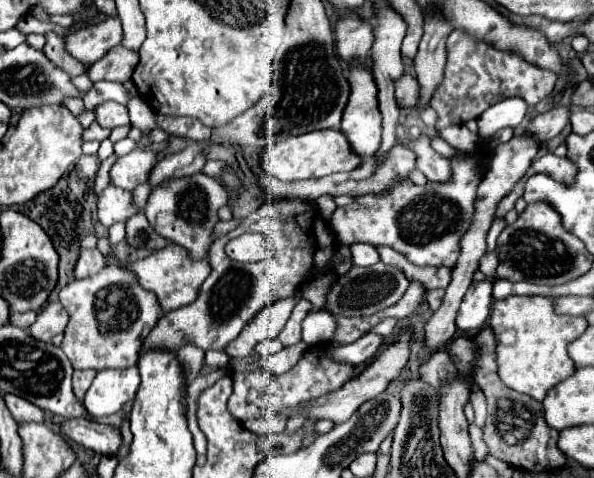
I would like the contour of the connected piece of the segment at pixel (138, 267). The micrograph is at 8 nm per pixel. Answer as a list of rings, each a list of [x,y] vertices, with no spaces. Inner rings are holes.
[[[106,238],[98,240],[98,250],[104,254],[104,258],[108,258],[108,266],[118,266],[122,270],[130,270],[134,274],[136,282],[144,290],[156,294],[156,298],[158,298],[164,312],[170,312],[170,310],[176,310],[176,308],[182,308],[182,306],[194,302],[196,300],[196,290],[200,288],[200,282],[204,282],[204,278],[208,276],[208,260],[198,260],[198,262],[190,260],[186,256],[184,248],[180,248],[176,244],[168,244],[166,248],[156,250],[150,256],[146,256],[138,262],[132,262],[132,264],[122,262],[118,258],[112,258],[110,256],[110,244],[108,244]]]

